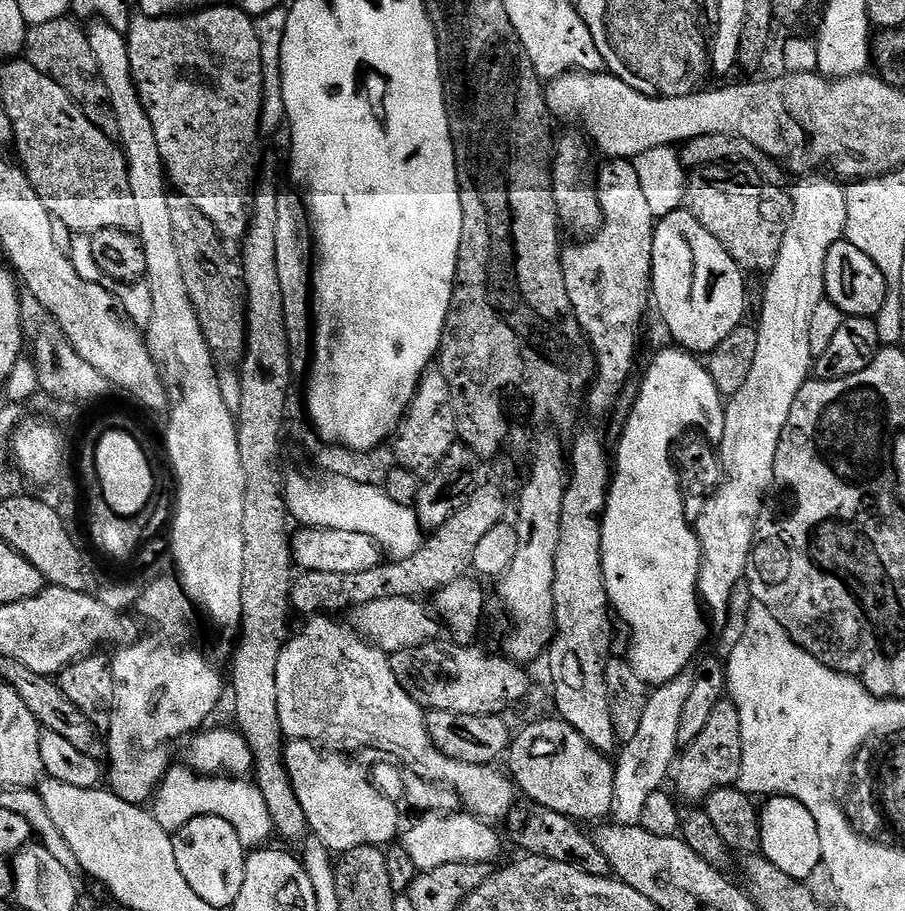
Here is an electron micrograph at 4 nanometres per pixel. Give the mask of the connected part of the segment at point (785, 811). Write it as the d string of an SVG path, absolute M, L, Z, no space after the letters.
M770 796L760 808L760 852L767 860L774 862L782 874L790 874L795 880L811 881L811 876L823 865L822 841L814 814L789 796Z

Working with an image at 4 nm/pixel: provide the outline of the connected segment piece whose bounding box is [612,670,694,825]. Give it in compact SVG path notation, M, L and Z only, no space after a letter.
M686 670L678 674L678 678L653 687L649 691L646 711L642 714L642 722L638 722L638 730L634 733L634 738L626 741L614 760L616 778L612 818L615 823L639 824L650 794L661 791L665 787L664 779L667 776L669 779L682 748L678 742L678 725L682 719L682 709L690 698L690 689L693 686L692 672Z

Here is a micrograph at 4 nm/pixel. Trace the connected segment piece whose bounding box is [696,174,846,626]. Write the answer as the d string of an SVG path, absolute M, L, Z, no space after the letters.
M804 174L799 177L796 189L791 189L792 217L788 220L788 229L782 238L782 250L778 250L778 258L771 272L767 273L764 284L764 301L760 304L760 324L756 328L758 334L758 351L754 353L754 366L742 390L727 401L724 409L724 433L720 447L722 479L719 488L713 492L710 502L706 502L706 510L700 520L700 539L703 540L700 558L700 573L696 591L707 615L722 626L728 617L730 594L746 576L748 571L748 555L752 552L752 543L756 537L758 518L764 509L764 501L772 491L774 478L774 458L778 454L778 442L782 438L782 430L786 426L786 418L790 418L790 406L794 406L794 398L798 390L808 379L814 368L814 357L810 350L810 318L814 315L818 302L826 299L824 295L824 271L826 270L826 254L830 254L830 246L844 239L846 230L846 194L845 185L839 179L824 174Z

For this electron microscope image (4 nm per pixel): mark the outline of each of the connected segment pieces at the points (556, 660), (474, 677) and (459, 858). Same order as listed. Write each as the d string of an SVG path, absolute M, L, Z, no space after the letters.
M584 428L576 436L570 448L570 471L567 473L568 489L562 498L562 526L558 538L558 554L554 558L554 618L556 635L546 649L548 672L552 675L552 692L556 695L559 719L565 720L578 734L600 752L617 751L618 741L614 734L614 718L610 714L610 698L606 690L606 666L612 652L612 620L606 578L602 574L602 534L600 522L604 507L608 505L610 487L610 452L604 449L604 436L596 428Z
M437 638L417 648L407 648L391 657L392 669L398 682L425 710L450 710L454 714L474 714L475 716L499 716L507 713L507 708L515 706L528 696L528 671L522 664L516 664L503 654L491 656L480 646L469 646Z
M432 810L421 816L424 817L402 836L404 849L421 872L438 870L438 866L443 864L491 865L492 859L500 852L500 836L492 829L495 827L467 811L447 813L443 810Z

